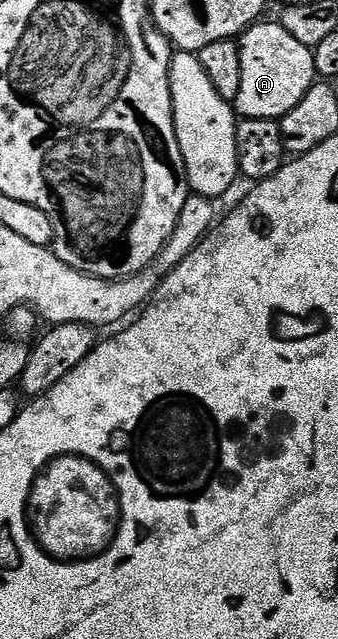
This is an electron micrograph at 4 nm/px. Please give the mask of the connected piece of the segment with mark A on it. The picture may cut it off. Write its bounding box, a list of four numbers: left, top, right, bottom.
[236,20,316,121]

